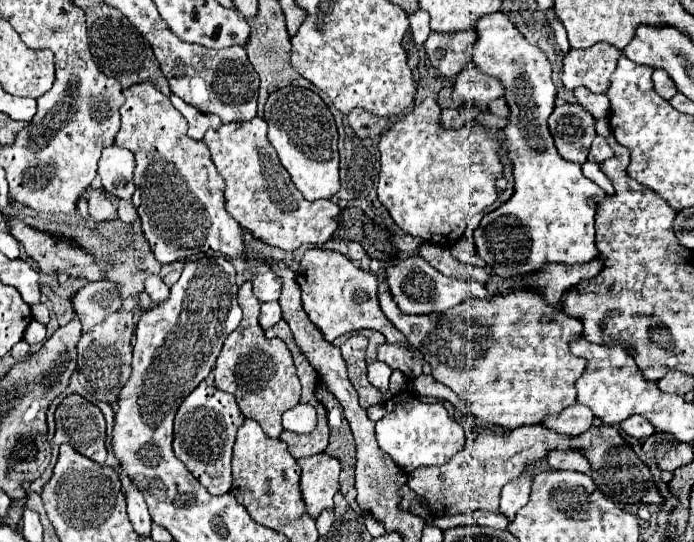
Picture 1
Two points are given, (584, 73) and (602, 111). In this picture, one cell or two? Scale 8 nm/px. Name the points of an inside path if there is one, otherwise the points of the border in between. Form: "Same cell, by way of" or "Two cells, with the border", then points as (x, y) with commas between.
Two cells, with the border (574, 91), (576, 88), (583, 86), (588, 88), (588, 90), (591, 90), (593, 93), (606, 93)

